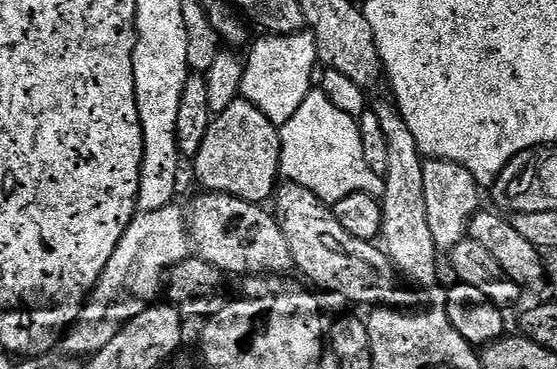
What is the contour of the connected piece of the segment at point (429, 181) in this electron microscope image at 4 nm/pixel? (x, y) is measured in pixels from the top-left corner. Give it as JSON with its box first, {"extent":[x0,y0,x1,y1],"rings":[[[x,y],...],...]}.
{"extent":[422,159,481,254],"rings":[[[425,159],[422,166],[422,194],[426,198],[426,222],[430,222],[430,234],[434,234],[436,251],[451,254],[458,242],[469,239],[468,227],[476,213],[481,211],[480,184],[477,173],[459,159]]]}

